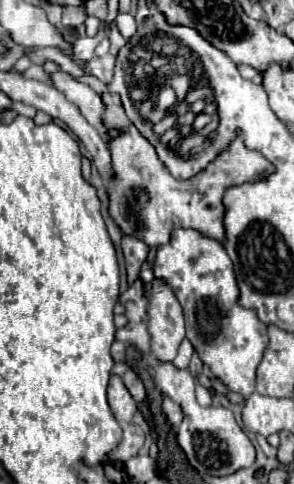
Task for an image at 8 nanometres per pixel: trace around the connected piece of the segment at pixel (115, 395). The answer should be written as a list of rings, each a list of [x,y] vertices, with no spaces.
[[[111,376],[109,388],[107,388],[107,398],[113,416],[117,418],[119,424],[129,424],[133,414],[137,412],[137,402],[127,394],[127,388],[119,376]]]

